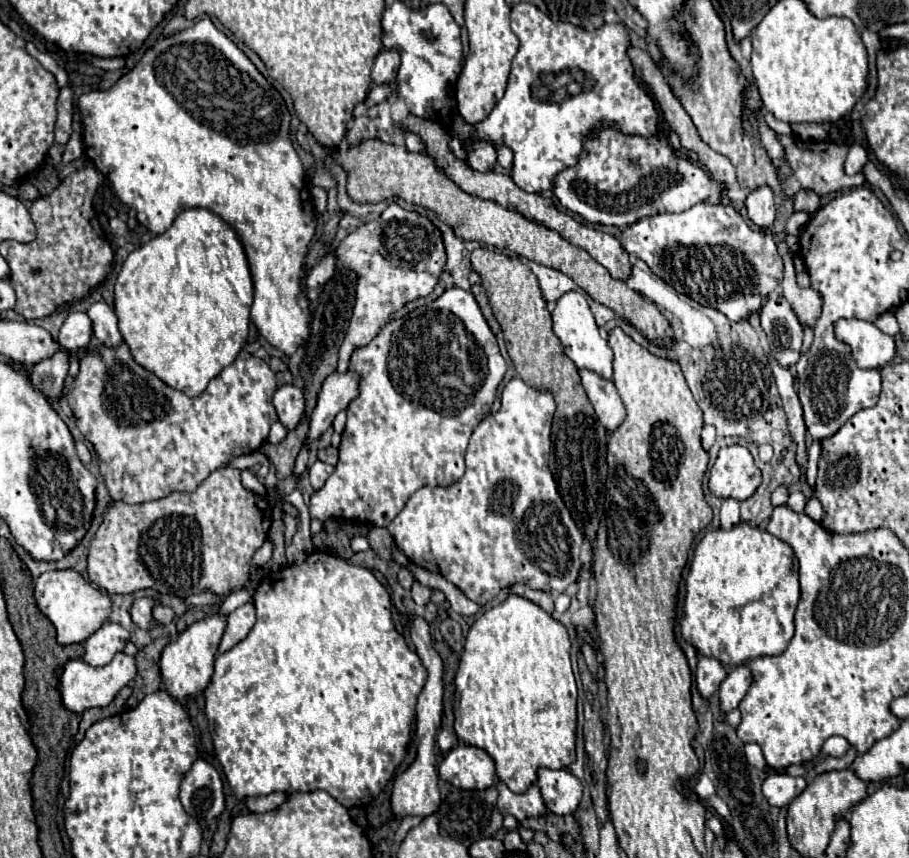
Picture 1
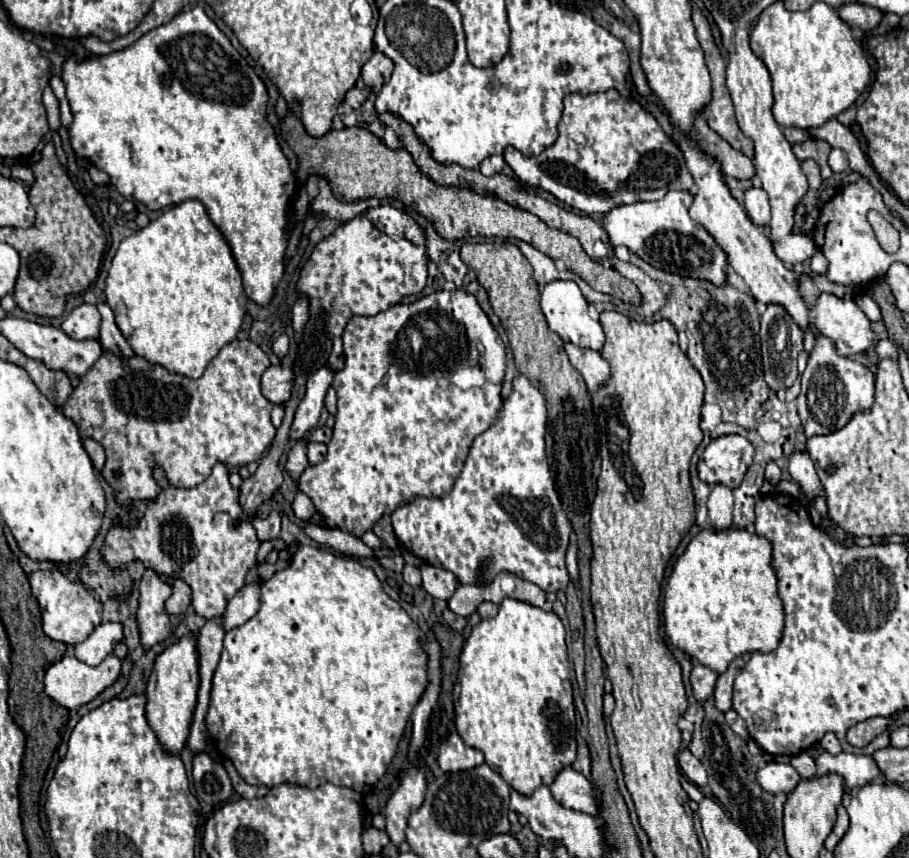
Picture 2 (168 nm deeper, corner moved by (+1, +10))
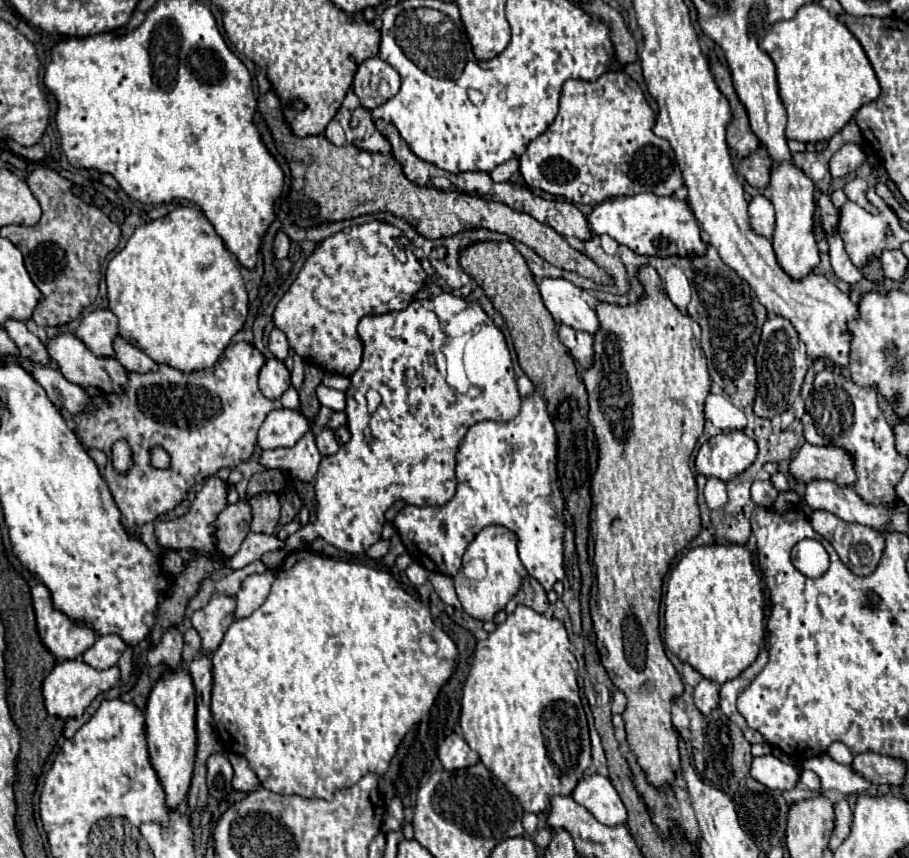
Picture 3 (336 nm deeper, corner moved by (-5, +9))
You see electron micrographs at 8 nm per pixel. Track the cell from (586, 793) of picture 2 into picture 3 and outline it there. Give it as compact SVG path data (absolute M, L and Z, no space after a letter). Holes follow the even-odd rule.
M600 774L582 778L576 784L572 798L578 804L582 804L598 822L606 826L616 826L626 822L626 808L618 792L610 784L610 780Z

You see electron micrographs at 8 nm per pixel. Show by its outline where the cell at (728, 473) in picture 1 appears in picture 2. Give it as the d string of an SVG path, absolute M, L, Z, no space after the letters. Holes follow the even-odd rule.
M722 435L712 439L698 461L698 477L704 483L720 483L730 489L740 485L754 459L754 447L746 437Z

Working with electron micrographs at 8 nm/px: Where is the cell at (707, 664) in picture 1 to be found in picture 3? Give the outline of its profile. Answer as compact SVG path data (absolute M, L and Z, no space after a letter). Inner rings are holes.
M702 678L694 690L694 704L702 714L710 714L718 706L718 684Z

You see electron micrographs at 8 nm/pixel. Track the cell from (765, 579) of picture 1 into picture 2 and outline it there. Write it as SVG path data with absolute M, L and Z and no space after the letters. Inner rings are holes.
M704 529L676 559L664 587L664 631L668 641L688 657L700 661L716 673L724 673L734 657L752 651L772 651L778 647L784 629L784 609L778 597L778 581L772 569L772 545L756 533L740 529Z

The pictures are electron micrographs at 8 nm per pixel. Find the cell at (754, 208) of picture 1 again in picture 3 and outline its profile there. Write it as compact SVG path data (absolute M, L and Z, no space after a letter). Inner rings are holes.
M758 194L748 204L748 212L750 212L752 230L760 236L770 238L774 232L774 206L772 206L772 202L768 198L764 198L762 194Z

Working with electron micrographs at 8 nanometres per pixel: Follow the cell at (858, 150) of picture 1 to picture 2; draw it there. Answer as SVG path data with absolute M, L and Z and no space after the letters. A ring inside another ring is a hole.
M832 149L832 153L828 155L828 165L834 173L842 173L848 169L848 159L844 149Z

